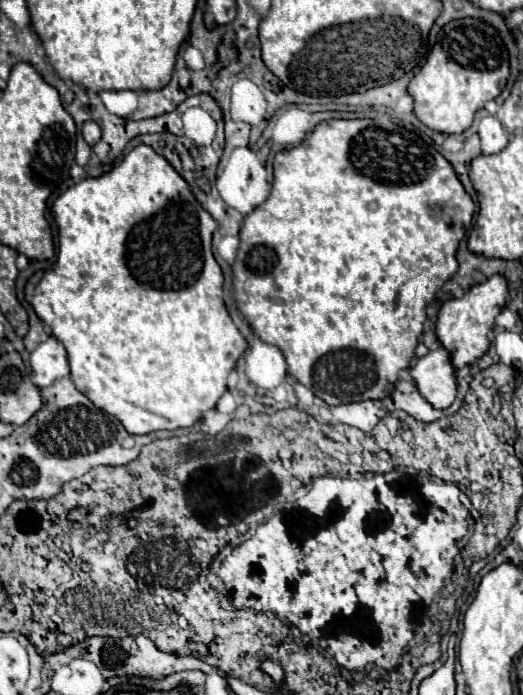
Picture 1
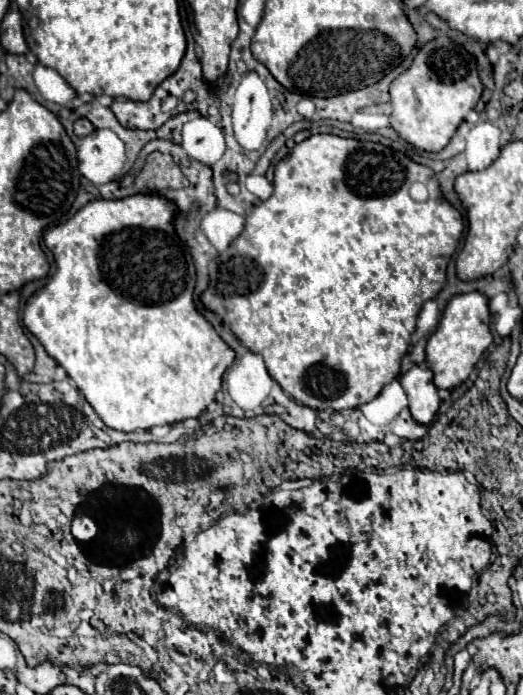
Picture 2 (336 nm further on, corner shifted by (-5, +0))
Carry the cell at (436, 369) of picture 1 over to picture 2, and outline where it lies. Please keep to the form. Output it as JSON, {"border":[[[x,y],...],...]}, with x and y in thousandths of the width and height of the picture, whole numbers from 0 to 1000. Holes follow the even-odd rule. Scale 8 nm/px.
{"border":[[[790,527],[767,541],[767,555],[782,573],[786,599],[801,610],[824,610],[843,581],[839,561],[828,553],[828,535],[816,527]]]}

